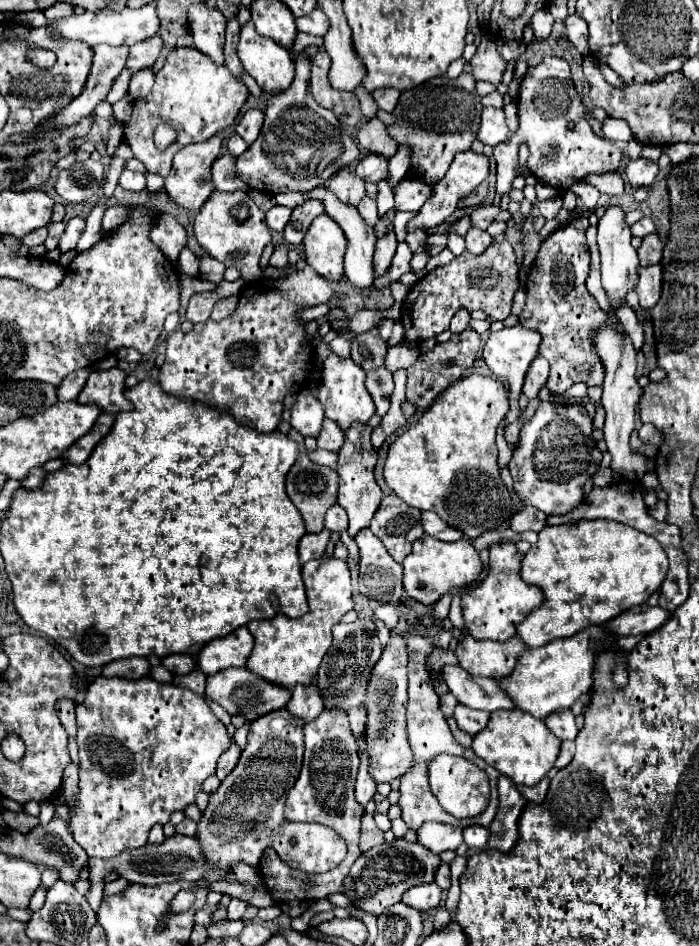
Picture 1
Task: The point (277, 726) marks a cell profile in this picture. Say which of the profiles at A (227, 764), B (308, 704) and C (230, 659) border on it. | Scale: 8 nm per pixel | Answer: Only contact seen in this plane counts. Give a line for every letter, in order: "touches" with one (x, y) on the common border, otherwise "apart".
A: touches (235, 765)
B: touches (294, 715)
C: apart

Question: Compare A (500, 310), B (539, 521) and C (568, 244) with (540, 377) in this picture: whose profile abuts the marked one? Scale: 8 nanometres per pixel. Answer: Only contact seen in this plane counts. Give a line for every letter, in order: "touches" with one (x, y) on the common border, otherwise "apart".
A: apart
B: apart
C: touches (548, 366)

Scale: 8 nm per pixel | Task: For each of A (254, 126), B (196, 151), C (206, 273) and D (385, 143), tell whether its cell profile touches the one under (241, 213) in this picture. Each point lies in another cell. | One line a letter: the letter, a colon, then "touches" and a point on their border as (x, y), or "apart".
A: apart
B: touches (205, 200)
C: touches (217, 259)
D: apart

